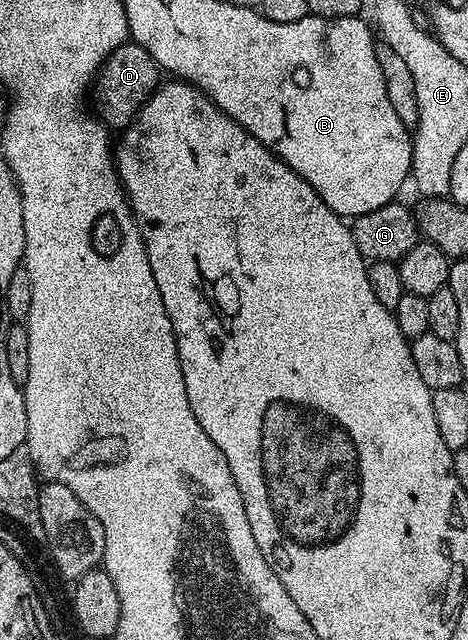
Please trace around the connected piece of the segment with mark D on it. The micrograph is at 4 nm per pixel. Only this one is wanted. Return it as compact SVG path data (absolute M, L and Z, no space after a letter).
M125 41L122 46L111 51L97 72L95 94L97 90L98 111L96 110L96 113L100 121L114 131L115 129L117 132L124 131L132 124L137 113L145 107L146 100L157 91L157 87L162 85L162 82L163 71L151 56L151 52L147 52L147 48L143 48L138 42Z

